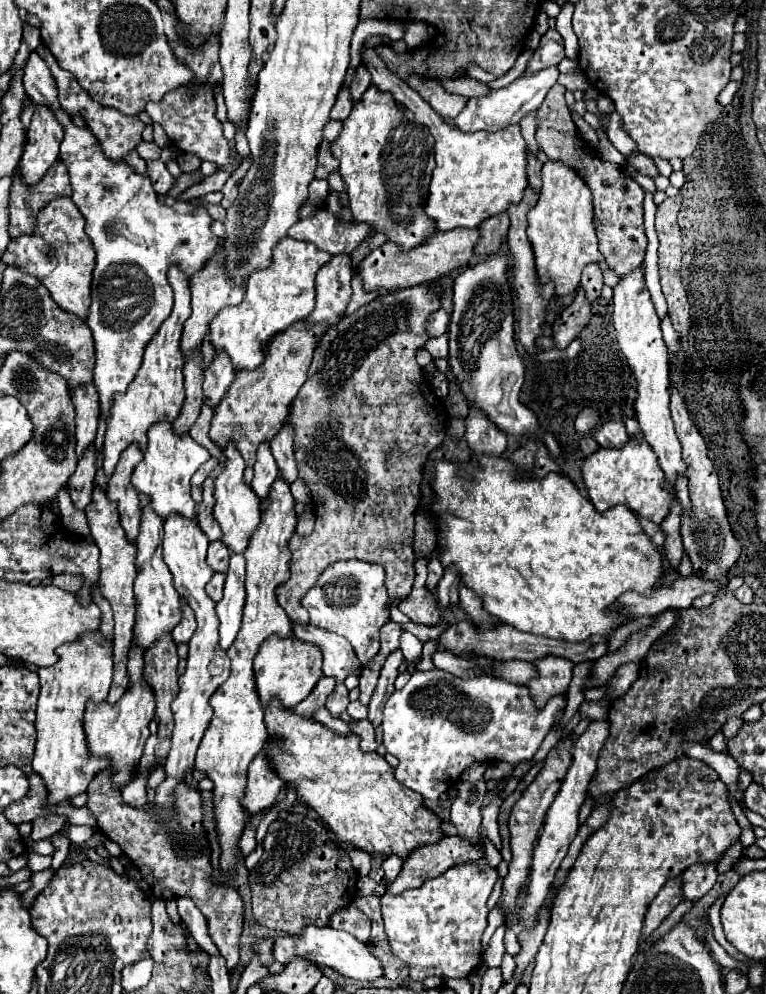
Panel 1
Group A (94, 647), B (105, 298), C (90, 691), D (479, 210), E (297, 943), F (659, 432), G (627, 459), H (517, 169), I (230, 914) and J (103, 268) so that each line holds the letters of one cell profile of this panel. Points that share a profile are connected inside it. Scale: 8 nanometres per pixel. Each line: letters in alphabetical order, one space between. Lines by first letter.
A C
B J
D H
E
F
G
I

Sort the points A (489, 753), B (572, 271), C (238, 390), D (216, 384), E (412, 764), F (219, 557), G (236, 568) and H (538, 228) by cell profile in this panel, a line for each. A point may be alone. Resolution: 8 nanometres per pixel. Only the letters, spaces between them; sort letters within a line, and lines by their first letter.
A E
B H
C
D
F
G

